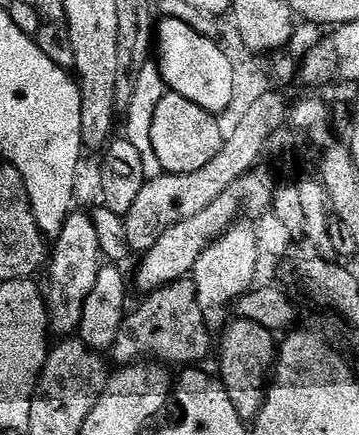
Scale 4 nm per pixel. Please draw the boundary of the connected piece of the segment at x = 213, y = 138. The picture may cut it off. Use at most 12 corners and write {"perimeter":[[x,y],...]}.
{"perimeter":[[167,92],[151,127],[166,174],[199,172],[221,150],[218,115]]}

